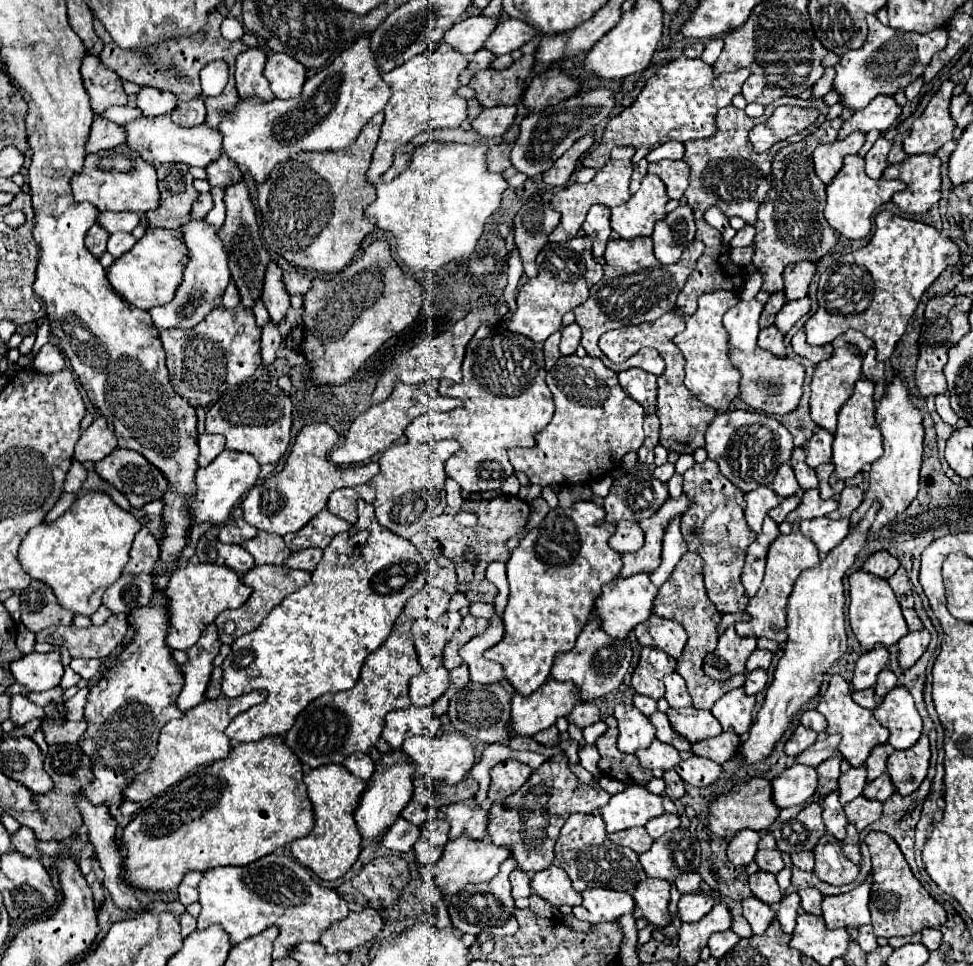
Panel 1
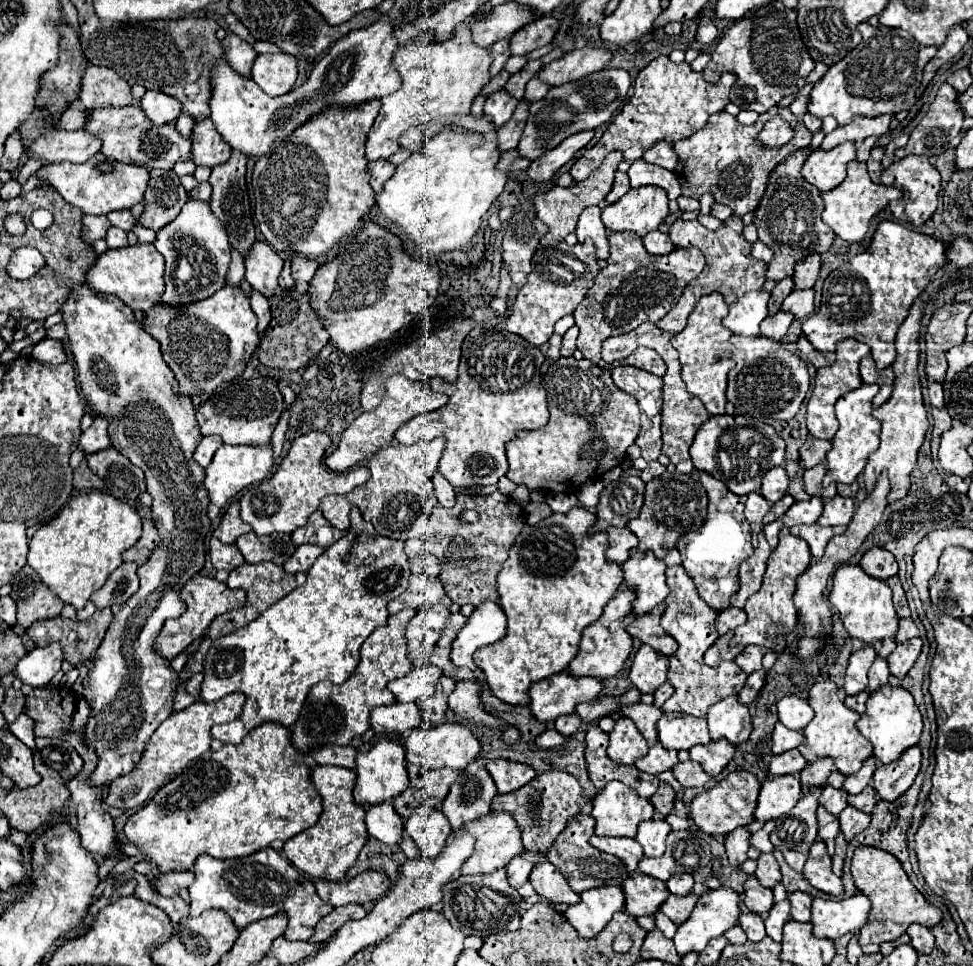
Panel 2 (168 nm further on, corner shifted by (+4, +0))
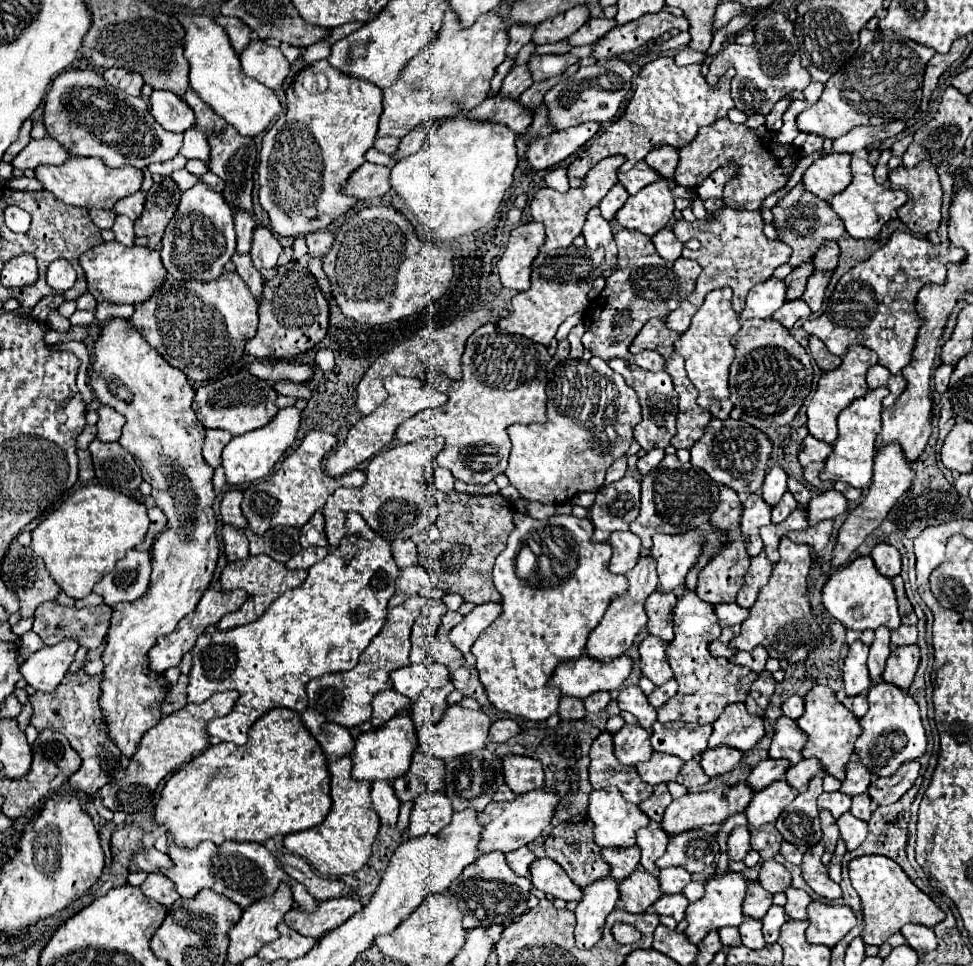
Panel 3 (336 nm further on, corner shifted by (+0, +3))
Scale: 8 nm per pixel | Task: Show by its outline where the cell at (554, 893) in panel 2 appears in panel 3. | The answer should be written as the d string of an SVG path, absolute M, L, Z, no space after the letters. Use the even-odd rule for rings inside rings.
M540 858L540 860L532 862L530 880L532 880L534 888L538 888L544 894L550 894L554 898L562 898L566 902L568 900L578 902L582 898L582 890L550 858Z

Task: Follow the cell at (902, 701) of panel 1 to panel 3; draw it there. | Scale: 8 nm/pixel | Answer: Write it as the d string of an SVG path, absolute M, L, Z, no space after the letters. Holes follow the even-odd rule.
M882 680L870 688L868 704L870 710L860 718L864 732L856 740L856 754L872 774L892 776L902 762L916 760L926 750L926 730L920 718L918 702L906 690Z

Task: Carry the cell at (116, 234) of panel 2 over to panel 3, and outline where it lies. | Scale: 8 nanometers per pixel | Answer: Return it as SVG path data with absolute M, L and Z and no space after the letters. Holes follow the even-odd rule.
M116 216L112 232L116 234L116 242L120 242L124 246L134 244L134 222L126 220L126 216Z

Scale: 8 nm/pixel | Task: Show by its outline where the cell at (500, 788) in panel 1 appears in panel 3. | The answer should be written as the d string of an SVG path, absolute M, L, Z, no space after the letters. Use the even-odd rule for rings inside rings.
M504 756L504 780L512 792L524 794L544 786L542 764L528 756Z

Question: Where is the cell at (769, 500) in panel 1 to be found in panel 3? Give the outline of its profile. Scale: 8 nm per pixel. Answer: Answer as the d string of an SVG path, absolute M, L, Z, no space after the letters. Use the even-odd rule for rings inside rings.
M748 494L744 500L744 514L742 514L742 532L748 538L748 554L756 556L762 552L764 544L760 538L760 528L770 524L770 506L758 494Z

